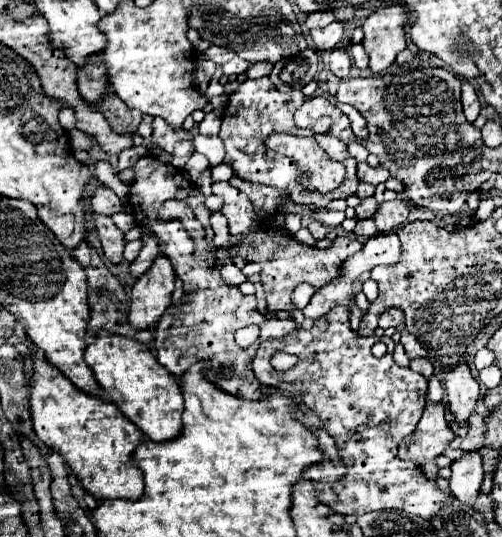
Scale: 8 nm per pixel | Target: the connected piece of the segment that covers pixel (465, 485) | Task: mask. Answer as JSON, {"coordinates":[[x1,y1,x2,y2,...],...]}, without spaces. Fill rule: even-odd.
{"coordinates":[[465,453,463,459,451,465,453,477,449,481,451,493,469,509,473,509,477,495,481,493,483,483,483,465,479,453]]}

